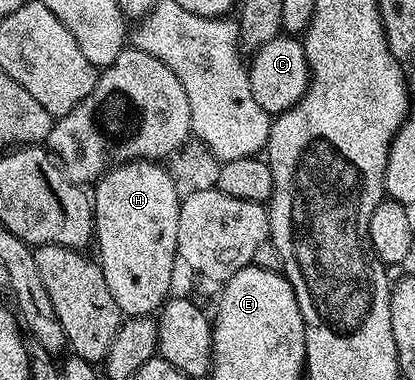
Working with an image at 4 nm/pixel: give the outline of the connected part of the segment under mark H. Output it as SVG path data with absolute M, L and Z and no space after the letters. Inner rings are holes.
M140 159L124 161L107 170L99 178L93 192L93 216L95 219L94 244L99 244L97 260L105 275L109 295L117 303L124 318L151 317L158 314L167 300L171 289L171 272L177 266L177 219L179 218L180 195L174 189L174 179L170 168L159 161Z

